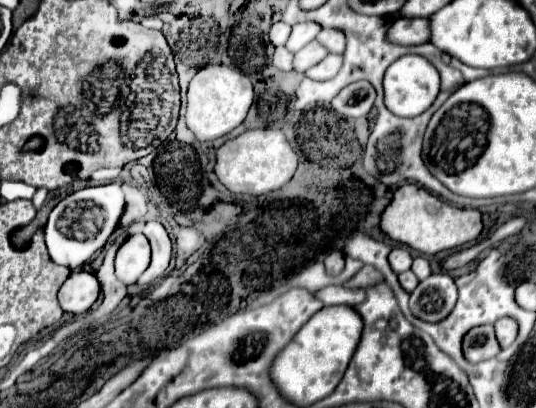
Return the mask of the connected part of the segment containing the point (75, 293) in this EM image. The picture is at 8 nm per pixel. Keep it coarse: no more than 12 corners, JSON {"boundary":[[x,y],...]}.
{"boundary":[[90,271],[72,273],[58,291],[60,307],[86,313],[100,287]]}

